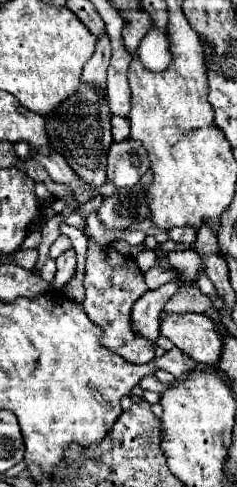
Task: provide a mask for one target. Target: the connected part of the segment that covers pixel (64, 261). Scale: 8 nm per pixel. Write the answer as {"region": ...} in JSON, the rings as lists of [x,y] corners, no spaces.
{"region":[[[73,249],[65,251],[59,259],[55,259],[55,263],[57,263],[57,273],[55,273],[55,279],[53,279],[51,287],[61,289],[75,273],[75,251]]]}

